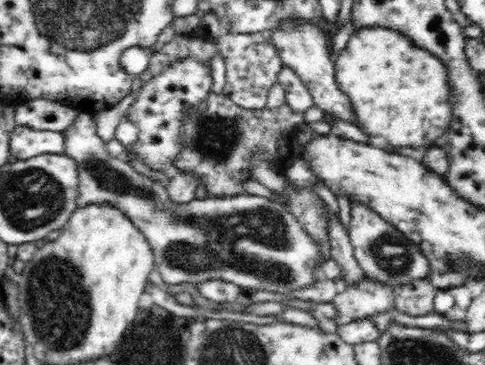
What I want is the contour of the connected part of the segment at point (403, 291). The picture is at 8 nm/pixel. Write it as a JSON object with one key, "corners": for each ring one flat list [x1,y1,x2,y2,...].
{"corners":[[414,277,399,287,395,308,410,315,426,315,433,311,437,287,426,277]]}

